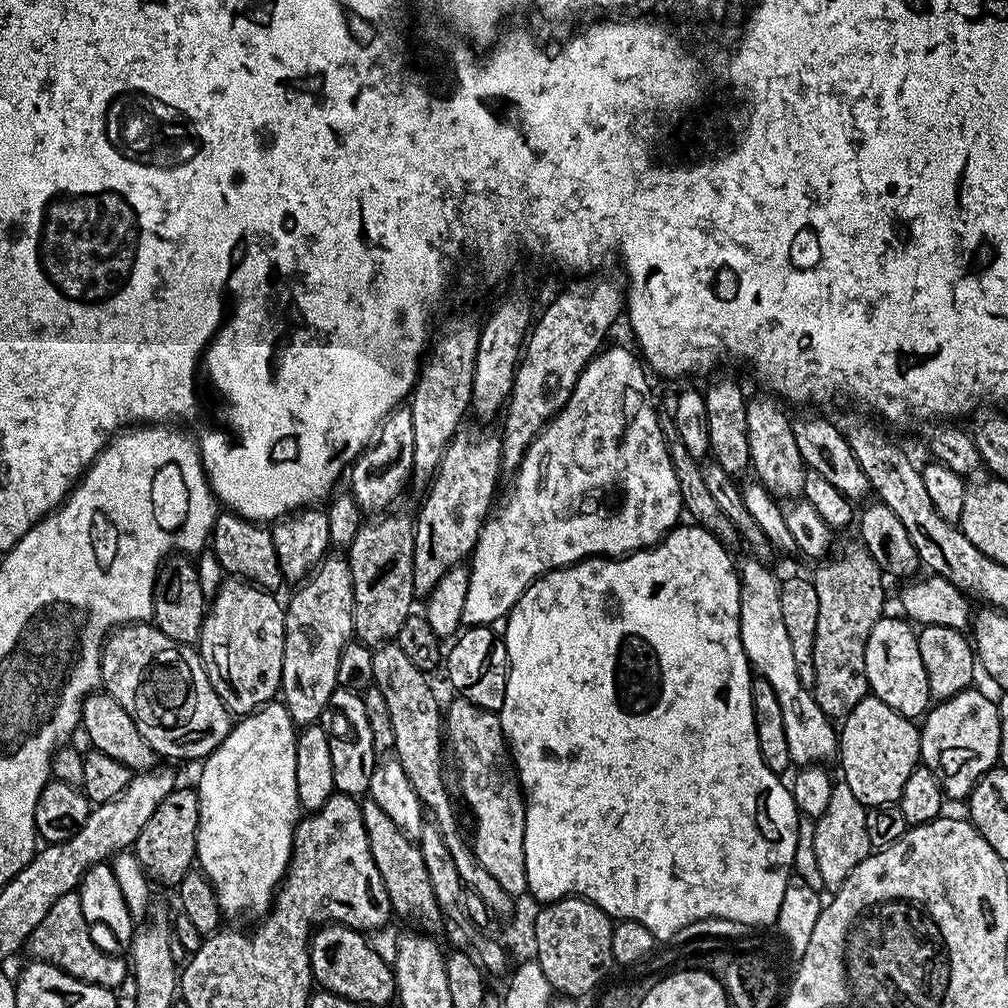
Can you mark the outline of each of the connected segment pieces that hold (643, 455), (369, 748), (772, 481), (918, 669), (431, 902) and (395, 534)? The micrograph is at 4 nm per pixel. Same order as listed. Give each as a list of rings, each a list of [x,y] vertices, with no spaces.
[[[608,346],[597,352],[596,357],[586,366],[586,370],[582,370],[582,374],[574,386],[574,394],[570,396],[564,409],[536,435],[534,442],[526,450],[520,467],[514,473],[516,481],[512,484],[512,493],[508,496],[508,504],[501,506],[500,513],[498,513],[498,508],[495,515],[485,520],[484,528],[480,531],[480,537],[476,543],[476,550],[470,557],[470,567],[468,568],[470,590],[466,590],[466,606],[462,609],[465,625],[492,626],[495,625],[495,620],[503,621],[511,613],[513,606],[520,601],[521,594],[535,580],[539,580],[548,572],[553,572],[555,568],[567,568],[569,564],[579,564],[580,561],[589,558],[619,558],[628,555],[629,552],[641,552],[644,548],[653,548],[681,523],[682,517],[685,515],[685,508],[678,477],[674,472],[674,463],[671,462],[668,453],[668,443],[664,440],[660,425],[661,413],[652,409],[652,404],[648,401],[649,373],[646,371],[645,365],[638,359],[637,353],[631,347],[629,348]]]
[[[337,686],[326,702],[324,712],[319,718],[324,725],[330,742],[330,763],[334,765],[334,786],[336,791],[347,796],[363,797],[370,786],[370,778],[378,763],[374,750],[374,738],[370,734],[370,721],[366,718],[363,695],[343,686]]]
[[[768,394],[763,395],[757,400],[747,401],[746,426],[750,430],[751,471],[756,471],[755,479],[774,497],[799,497],[804,491],[806,465],[802,454],[798,454],[798,442],[794,442],[792,420],[780,409],[779,399]]]
[[[885,614],[874,630],[870,630],[870,638],[866,642],[866,678],[871,695],[909,718],[923,717],[930,708],[926,666],[922,666],[916,637],[913,625],[907,619],[895,620],[891,614]]]
[[[370,798],[365,799],[360,810],[362,822],[366,826],[366,838],[370,842],[370,852],[374,854],[374,862],[378,866],[378,874],[382,874],[382,882],[386,882],[386,894],[390,894],[393,913],[397,917],[413,916],[425,933],[436,934],[440,922],[442,923],[442,915],[420,853],[419,843],[406,838],[406,834],[402,834],[402,830],[398,830],[394,821],[381,810],[378,802]]]
[[[384,514],[361,523],[358,538],[346,550],[352,575],[354,610],[352,631],[361,644],[379,646],[395,641],[402,622],[413,615],[414,608],[414,520],[409,516]]]

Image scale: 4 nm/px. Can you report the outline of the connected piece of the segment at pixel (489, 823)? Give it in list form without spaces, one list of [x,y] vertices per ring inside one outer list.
[[[459,698],[446,708],[446,744],[456,755],[456,764],[460,767],[460,792],[476,819],[476,833],[470,836],[472,853],[476,861],[502,886],[502,890],[513,894],[527,893],[526,882],[526,810],[524,809],[524,793],[520,787],[520,777],[516,771],[508,741],[504,739],[504,731],[500,725],[500,717],[490,710],[482,710],[482,706],[474,706],[474,702],[466,702]]]

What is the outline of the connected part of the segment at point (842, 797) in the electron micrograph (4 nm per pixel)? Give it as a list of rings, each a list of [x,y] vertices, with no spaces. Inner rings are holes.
[[[843,782],[832,785],[830,802],[826,812],[814,820],[814,851],[818,858],[818,867],[822,872],[825,889],[835,890],[846,882],[846,878],[860,865],[874,849],[870,834],[866,831],[866,814],[868,809]]]

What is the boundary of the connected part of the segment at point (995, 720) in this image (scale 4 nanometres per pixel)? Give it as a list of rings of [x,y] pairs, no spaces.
[[[975,687],[937,703],[923,717],[920,728],[920,758],[923,767],[938,778],[949,801],[967,801],[974,786],[1000,758],[1000,710],[995,699]]]

